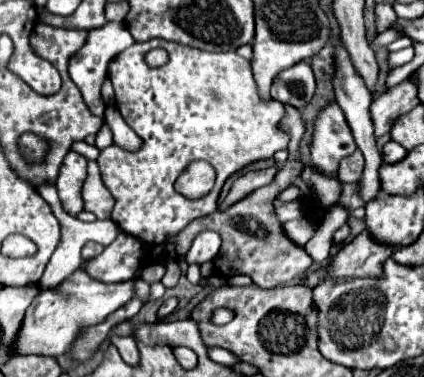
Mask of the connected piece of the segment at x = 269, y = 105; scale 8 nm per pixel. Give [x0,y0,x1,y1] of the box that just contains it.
[97,40,289,246]

